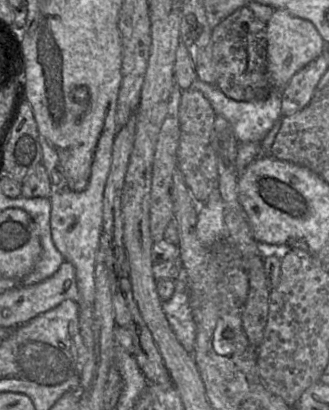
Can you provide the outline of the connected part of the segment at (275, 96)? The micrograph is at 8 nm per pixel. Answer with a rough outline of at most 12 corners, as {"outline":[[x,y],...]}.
{"outline":[[198,78],[216,115],[241,143],[261,143],[282,117],[281,92],[236,101]]}

